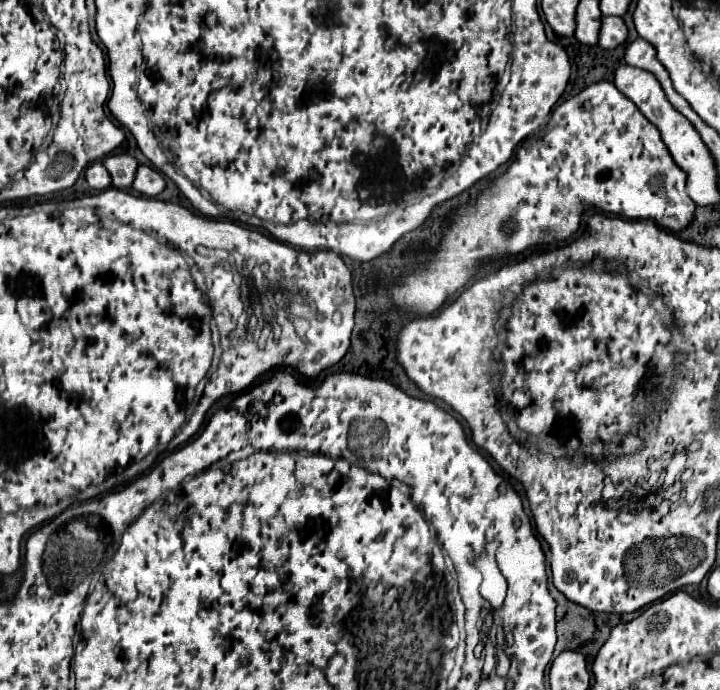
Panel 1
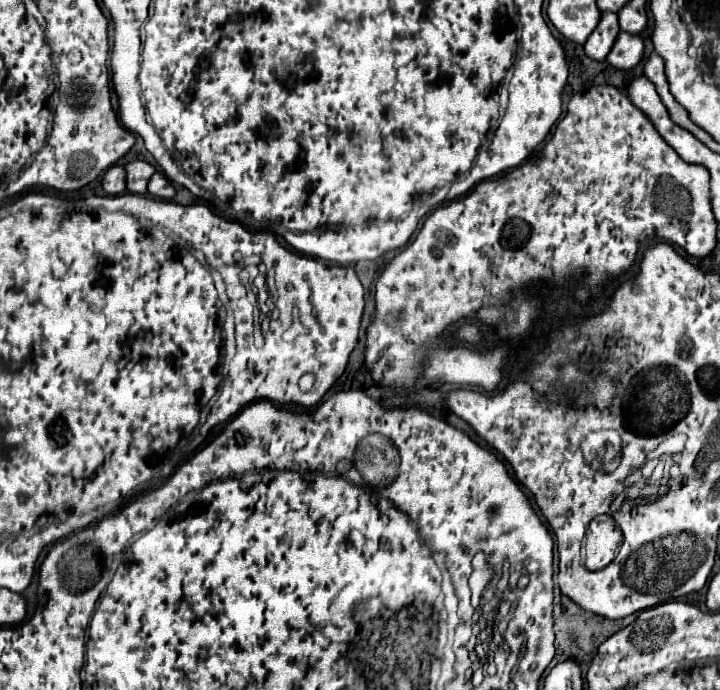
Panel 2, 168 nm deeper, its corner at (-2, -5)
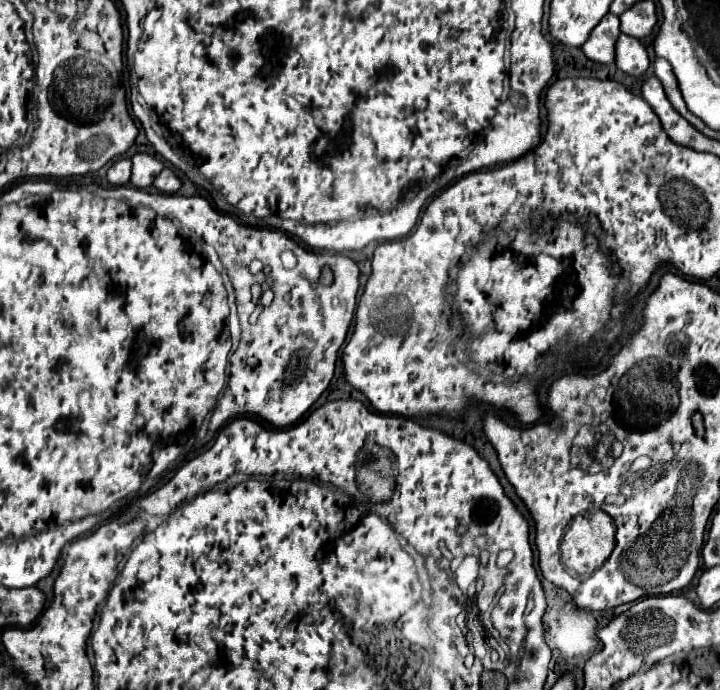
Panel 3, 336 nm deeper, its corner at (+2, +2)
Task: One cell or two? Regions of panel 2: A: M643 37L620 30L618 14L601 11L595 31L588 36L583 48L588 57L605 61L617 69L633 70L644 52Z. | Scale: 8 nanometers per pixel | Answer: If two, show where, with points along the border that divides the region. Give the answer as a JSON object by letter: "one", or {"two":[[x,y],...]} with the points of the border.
{"A":{"two":[[621,30],[615,37],[605,59]]}}

